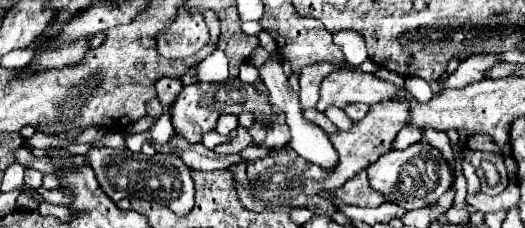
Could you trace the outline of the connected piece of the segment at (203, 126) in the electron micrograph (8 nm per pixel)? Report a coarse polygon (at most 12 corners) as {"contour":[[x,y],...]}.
{"contour":[[207,83],[185,85],[169,107],[175,133],[199,143],[223,111]]}

